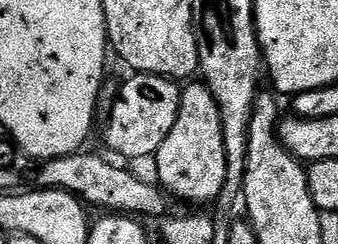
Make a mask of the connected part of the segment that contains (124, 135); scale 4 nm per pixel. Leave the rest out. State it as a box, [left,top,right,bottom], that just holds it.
[105,73,182,159]

